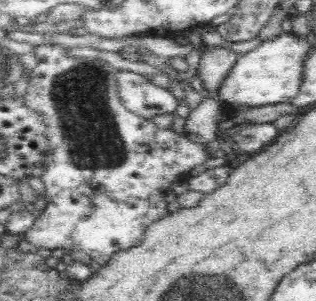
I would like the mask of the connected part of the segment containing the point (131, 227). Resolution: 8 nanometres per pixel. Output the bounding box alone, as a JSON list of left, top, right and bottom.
[22,44,212,267]

